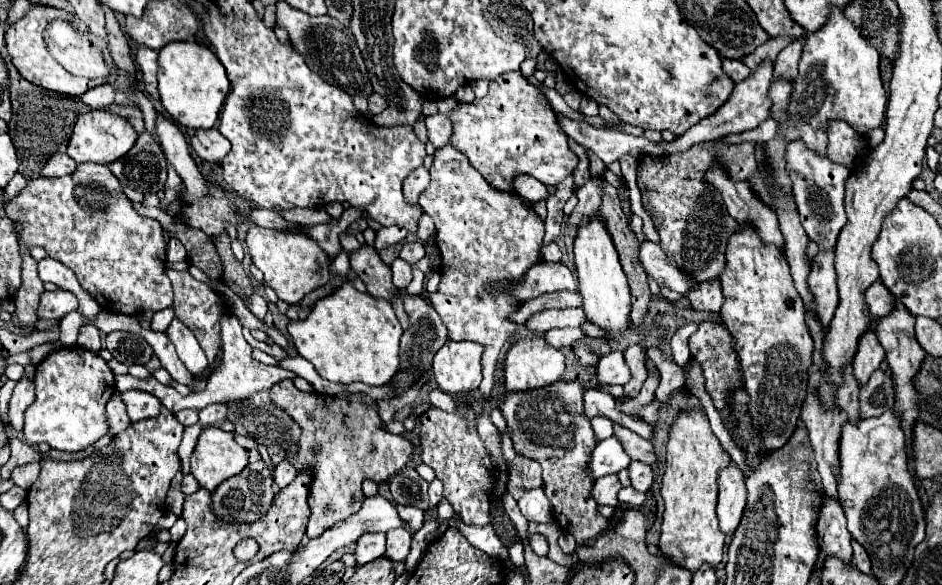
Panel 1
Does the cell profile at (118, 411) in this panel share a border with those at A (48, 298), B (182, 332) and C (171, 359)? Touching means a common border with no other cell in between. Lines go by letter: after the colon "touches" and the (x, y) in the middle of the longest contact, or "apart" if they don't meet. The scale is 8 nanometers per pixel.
A: apart
B: apart
C: apart

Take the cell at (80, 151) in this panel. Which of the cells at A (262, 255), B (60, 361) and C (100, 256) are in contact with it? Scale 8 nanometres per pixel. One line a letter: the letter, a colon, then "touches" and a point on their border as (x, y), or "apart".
A: apart
B: apart
C: touches (92, 162)

